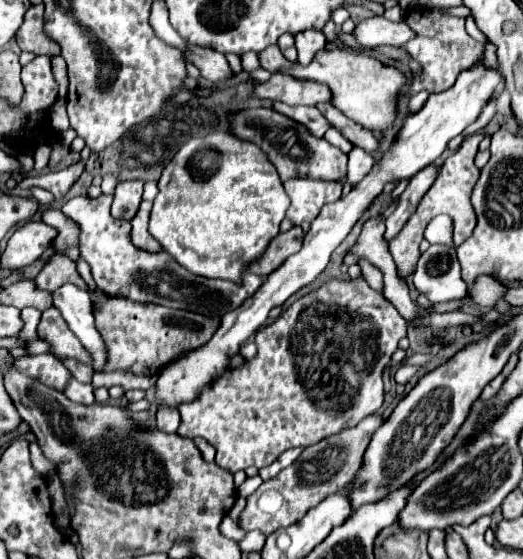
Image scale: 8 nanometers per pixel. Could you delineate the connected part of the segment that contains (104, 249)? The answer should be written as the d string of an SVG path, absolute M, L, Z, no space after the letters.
M100 194L98 198L76 196L62 206L62 214L72 218L78 228L78 250L80 258L88 262L96 288L110 296L130 298L134 302L154 302L158 306L168 306L176 310L190 310L204 316L224 316L230 310L236 310L246 298L250 298L260 286L262 278L246 272L242 286L226 280L208 280L194 276L186 268L178 266L176 260L166 252L150 254L136 248L130 240L130 222L116 220L110 214L113 195Z

